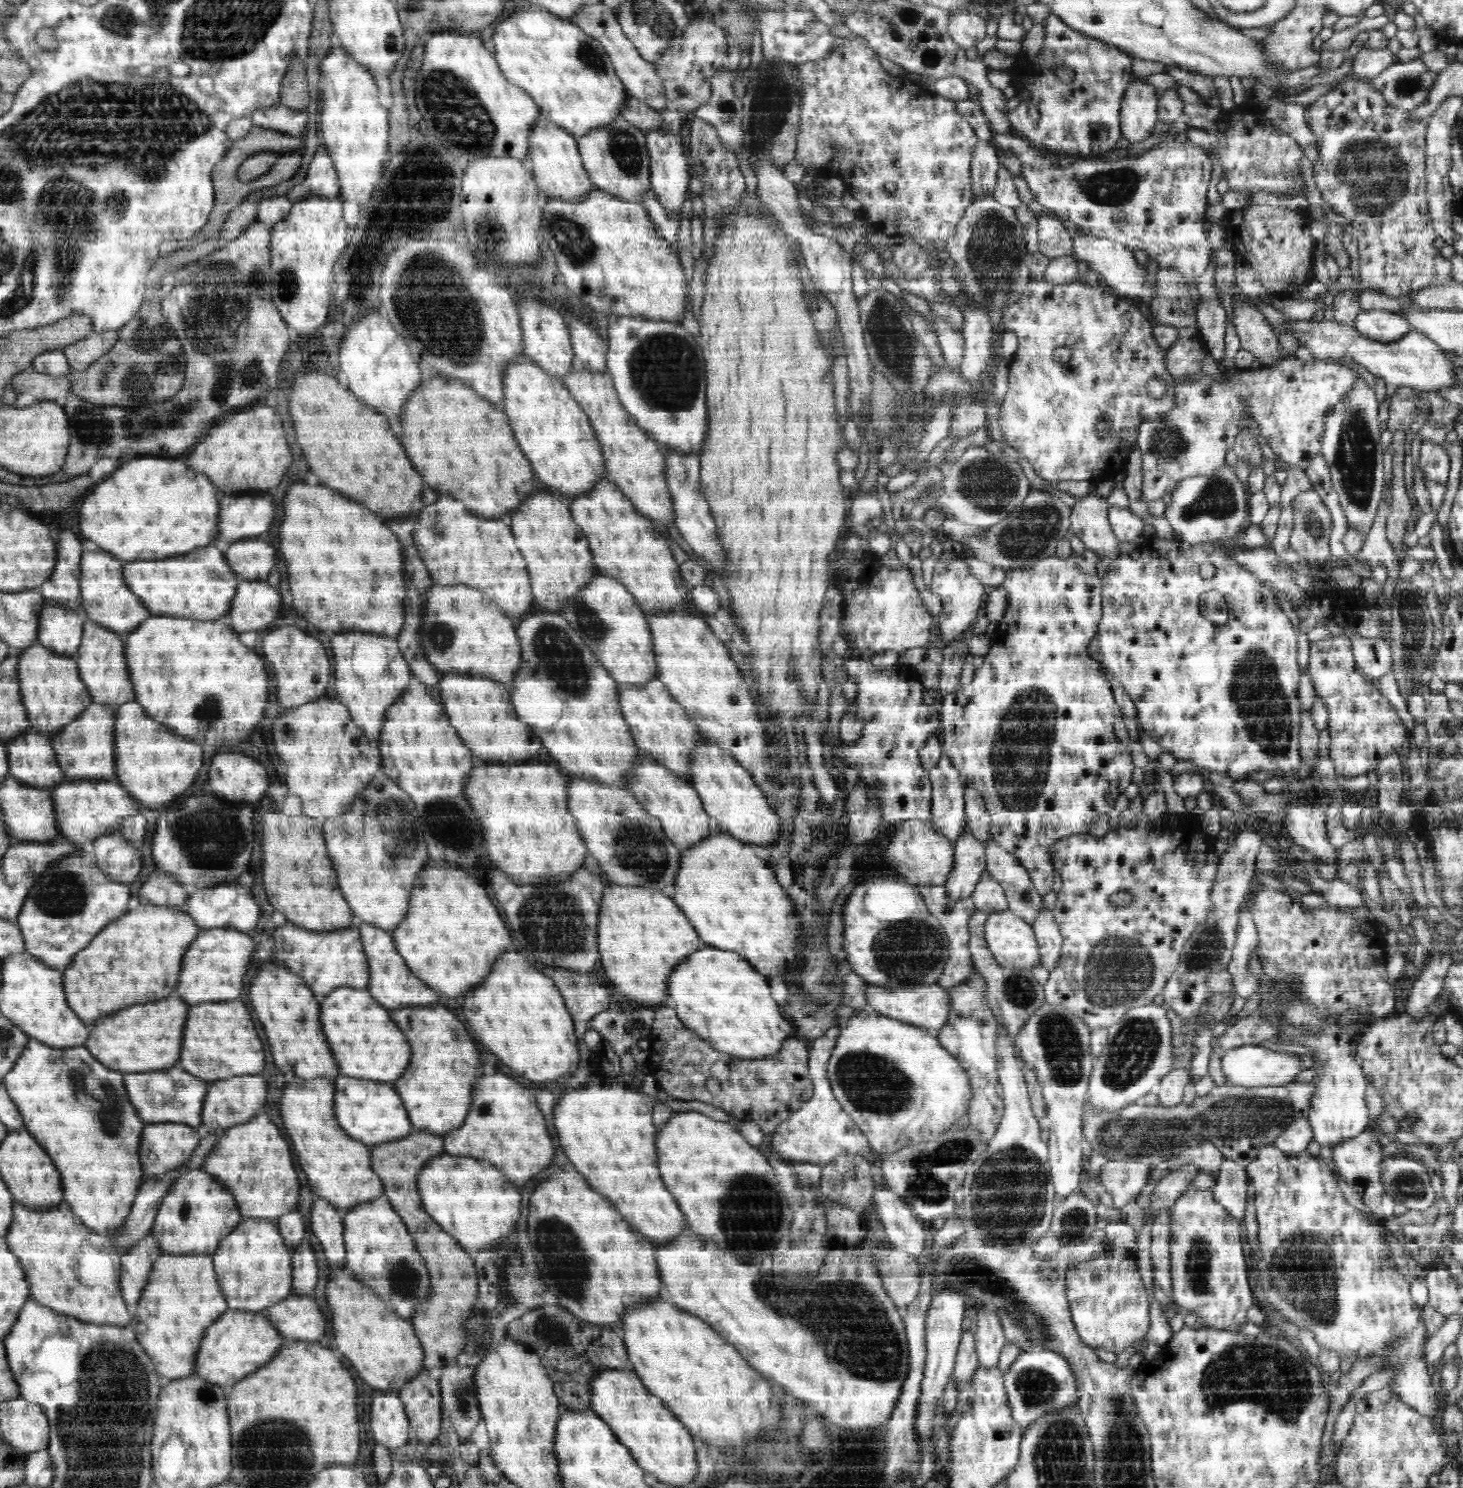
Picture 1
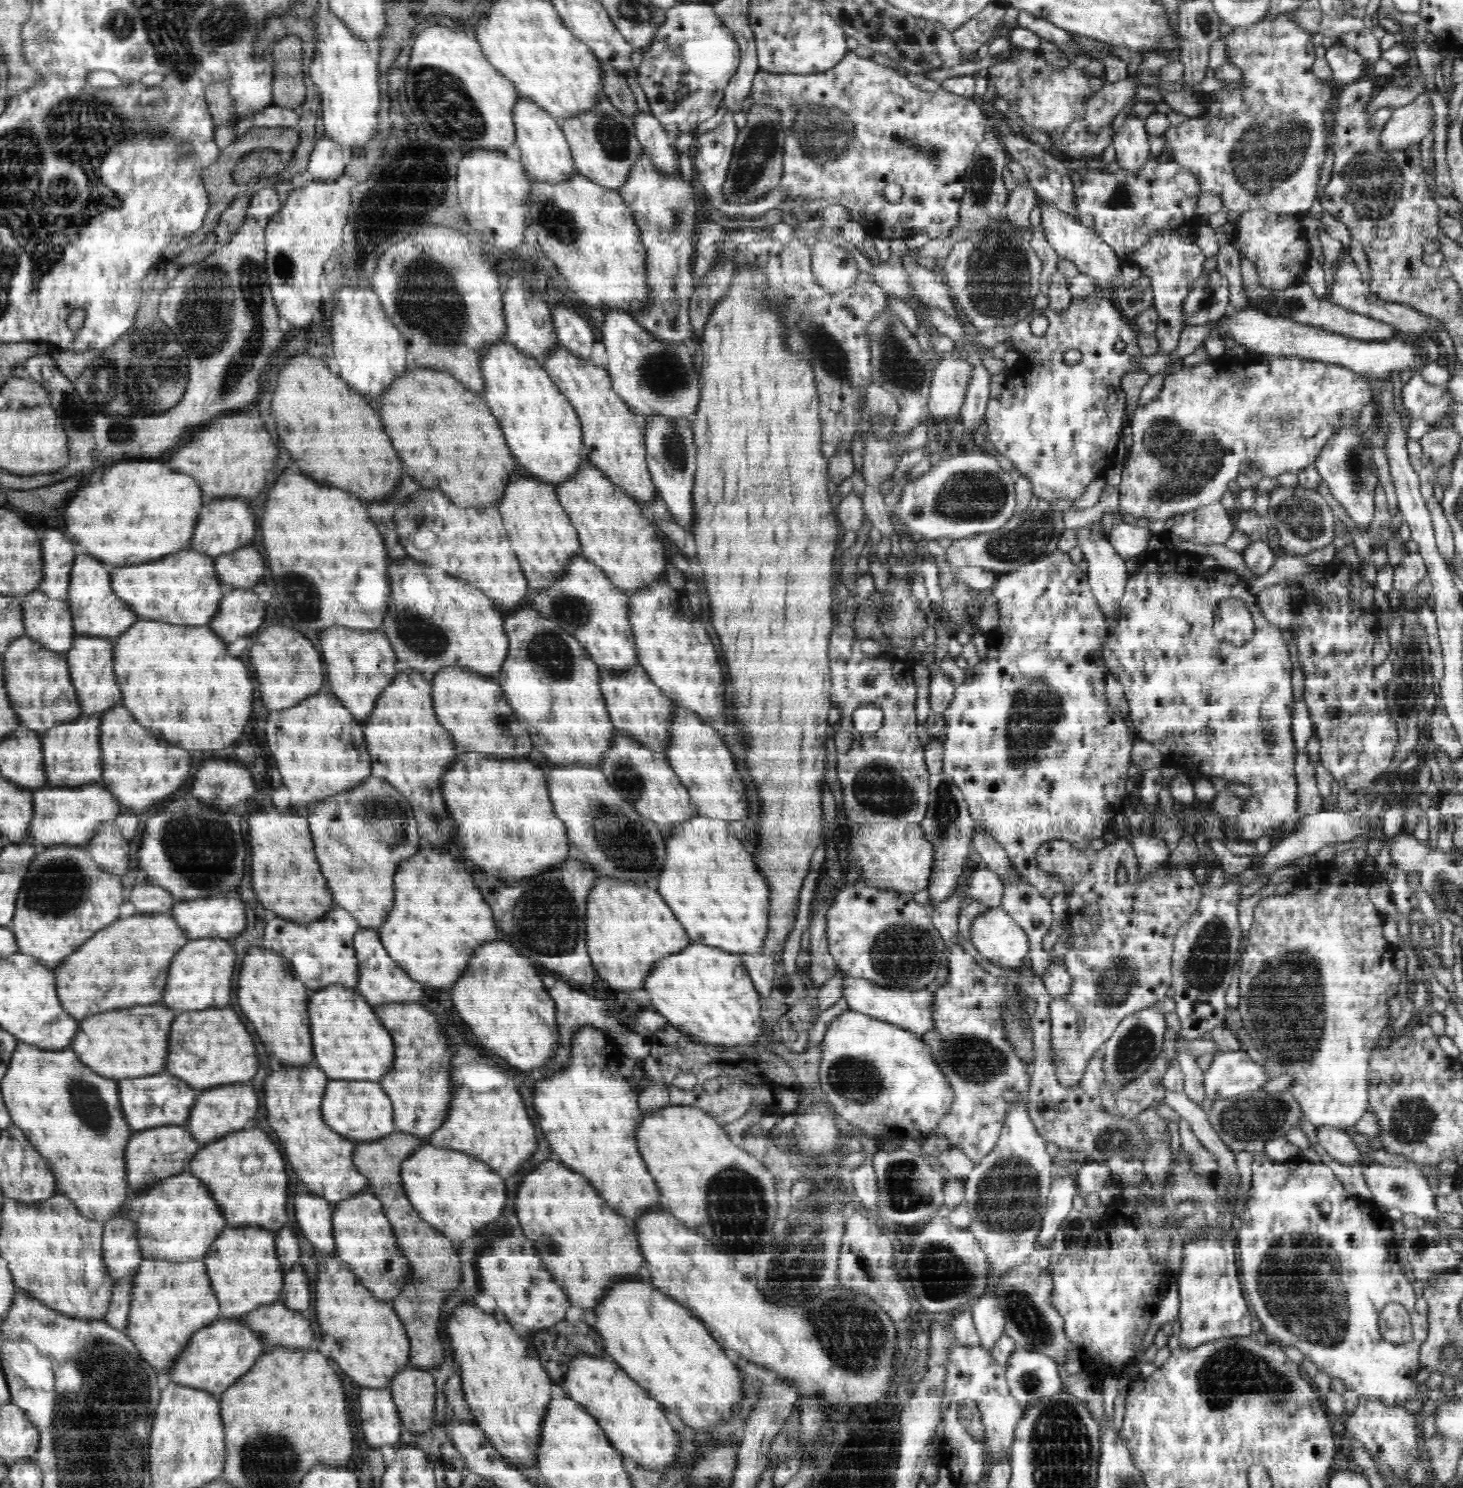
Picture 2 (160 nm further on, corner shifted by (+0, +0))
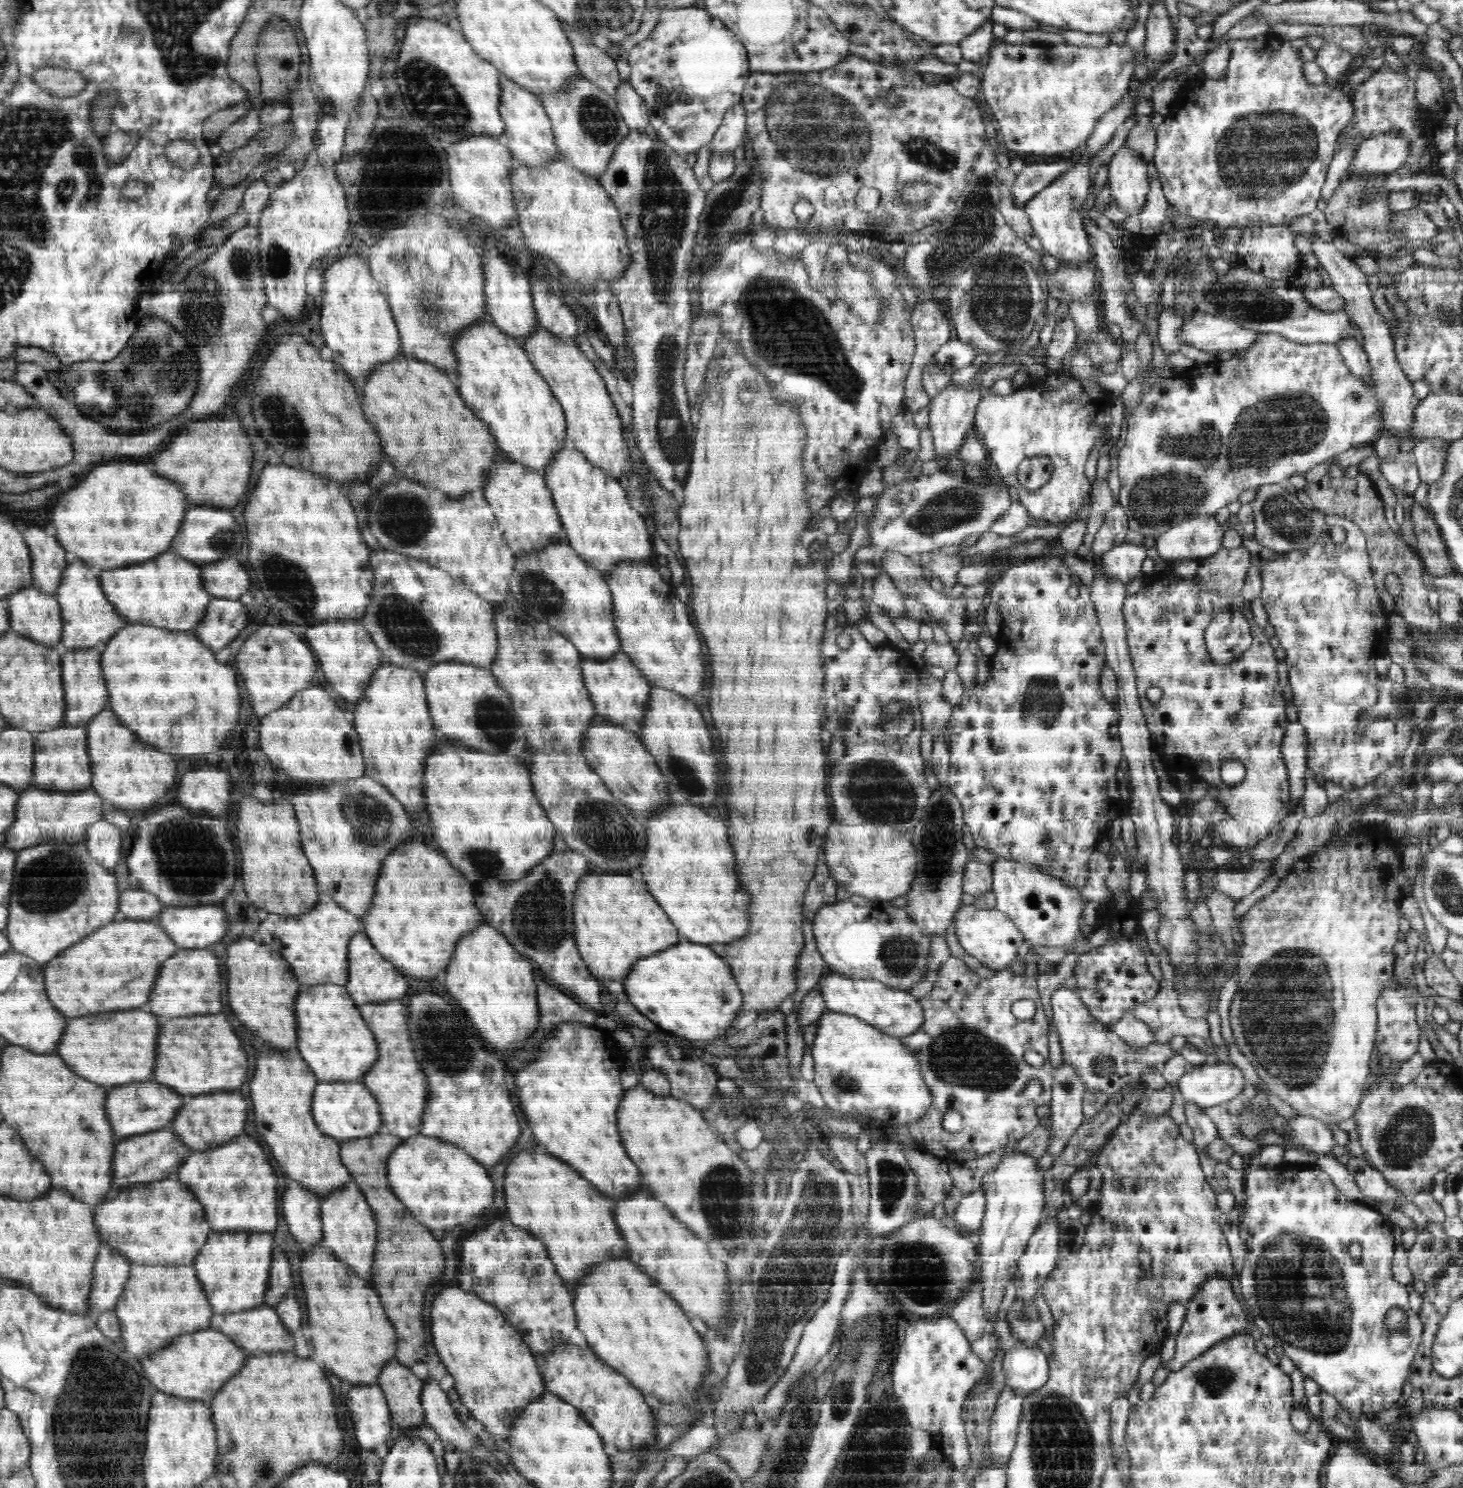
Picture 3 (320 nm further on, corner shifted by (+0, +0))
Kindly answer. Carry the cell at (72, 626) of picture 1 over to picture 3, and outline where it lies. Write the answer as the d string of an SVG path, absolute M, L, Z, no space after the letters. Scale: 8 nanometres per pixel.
M30 586L2 599L8 604L10 630L47 647L60 642L63 620L53 593Z

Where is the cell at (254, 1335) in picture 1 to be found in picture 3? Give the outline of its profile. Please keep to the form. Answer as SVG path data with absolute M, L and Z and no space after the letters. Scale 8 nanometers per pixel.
M208 1327L196 1334L179 1336L168 1347L142 1360L145 1377L157 1391L190 1398L212 1400L225 1382L232 1379L245 1366L249 1354L240 1345L234 1344L225 1333Z

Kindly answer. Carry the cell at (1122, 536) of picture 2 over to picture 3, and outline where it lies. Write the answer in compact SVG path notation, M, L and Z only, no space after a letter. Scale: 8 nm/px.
M1126 540L1112 550L1108 550L1099 557L1101 570L1122 584L1130 584L1136 580L1142 570L1142 562L1146 558L1146 547L1132 545Z

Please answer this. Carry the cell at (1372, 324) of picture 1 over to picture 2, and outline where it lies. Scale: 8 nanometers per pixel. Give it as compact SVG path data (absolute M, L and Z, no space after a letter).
M1304 282L1297 287L1285 288L1279 291L1274 289L1270 290L1273 294L1273 299L1268 299L1260 305L1254 301L1254 297L1250 295L1250 291L1246 288L1244 284L1245 296L1247 296L1247 306L1246 308L1256 308L1266 313L1268 316L1284 316L1290 317L1296 320L1298 324L1312 324L1314 328L1324 328L1330 333L1342 334L1344 337L1353 337L1358 340L1382 340L1390 339L1396 332L1396 328L1393 325L1386 324L1385 321L1376 320L1372 316L1366 316L1364 314L1358 314L1357 312L1352 312L1338 306L1337 304L1332 304L1325 298L1320 299L1315 294L1312 289L1310 290L1310 285Z

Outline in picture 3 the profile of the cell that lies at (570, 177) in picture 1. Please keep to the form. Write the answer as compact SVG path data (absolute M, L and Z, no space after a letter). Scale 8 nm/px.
M508 78L501 82L500 113L505 124L503 133L509 151L520 162L520 166L544 167L552 159L560 157L549 116L538 95Z

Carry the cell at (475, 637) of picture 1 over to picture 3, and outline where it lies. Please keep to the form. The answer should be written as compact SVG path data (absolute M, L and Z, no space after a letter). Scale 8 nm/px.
M371 550L369 558L370 568L374 568L374 594L360 621L368 628L386 663L420 672L448 661L471 664L481 669L490 668L499 645L493 623L496 612L490 601L472 592L462 581L454 580L445 569L436 568L427 562L384 550Z

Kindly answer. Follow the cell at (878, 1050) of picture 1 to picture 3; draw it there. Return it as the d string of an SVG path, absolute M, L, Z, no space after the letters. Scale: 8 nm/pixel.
M827 1010L817 1021L812 1056L815 1062L814 1084L821 1092L826 1106L836 1112L863 1114L868 1121L880 1122L880 1126L881 1124L900 1126L920 1120L932 1102L932 1095L922 1078L914 1054L899 1041L899 1037L890 1036L889 1033L874 1028L874 1025L857 1016Z

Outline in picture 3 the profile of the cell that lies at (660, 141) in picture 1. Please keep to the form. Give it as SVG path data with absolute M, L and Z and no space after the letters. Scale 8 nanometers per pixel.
M621 82L613 97L617 101L617 110L621 112L624 122L632 131L644 133L650 124L649 112L646 103L632 85Z

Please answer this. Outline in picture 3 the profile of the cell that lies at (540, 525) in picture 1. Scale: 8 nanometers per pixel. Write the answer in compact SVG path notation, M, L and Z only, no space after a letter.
M504 459L498 462L485 476L482 490L486 502L491 506L503 536L510 542L509 547L516 554L538 549L552 542L565 541L561 517L554 506L552 493L545 485L545 476L540 471L516 462Z

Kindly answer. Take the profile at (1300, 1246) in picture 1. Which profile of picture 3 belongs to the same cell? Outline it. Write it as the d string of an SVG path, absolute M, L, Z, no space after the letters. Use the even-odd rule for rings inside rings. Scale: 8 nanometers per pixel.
M1249 1164L1245 1178L1246 1203L1243 1205L1243 1216L1240 1224L1240 1234L1246 1246L1246 1264L1240 1272L1240 1285L1242 1296L1246 1303L1248 1314L1255 1324L1257 1335L1270 1336L1276 1340L1276 1344L1282 1345L1285 1356L1291 1360L1297 1369L1308 1378L1315 1380L1322 1391L1332 1394L1344 1409L1352 1413L1380 1412L1394 1405L1402 1394L1402 1386L1409 1376L1409 1368L1412 1367L1414 1357L1418 1350L1420 1336L1423 1334L1423 1326L1419 1314L1411 1310L1409 1294L1404 1284L1392 1280L1392 1262L1396 1250L1392 1228L1384 1216L1380 1216L1376 1210L1360 1206L1350 1202L1333 1184L1330 1176L1318 1166L1294 1166L1280 1164L1272 1169ZM1391 1309L1404 1309L1407 1316L1407 1325L1403 1331L1390 1331L1384 1323L1384 1317Z

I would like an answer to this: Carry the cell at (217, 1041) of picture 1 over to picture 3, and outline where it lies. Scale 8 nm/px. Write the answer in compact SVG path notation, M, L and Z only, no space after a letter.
M222 1014L172 1018L162 1026L162 1036L158 1036L158 1064L154 1066L154 1080L182 1094L234 1090L244 1084L248 1072L248 1060L240 1046L240 1038Z

